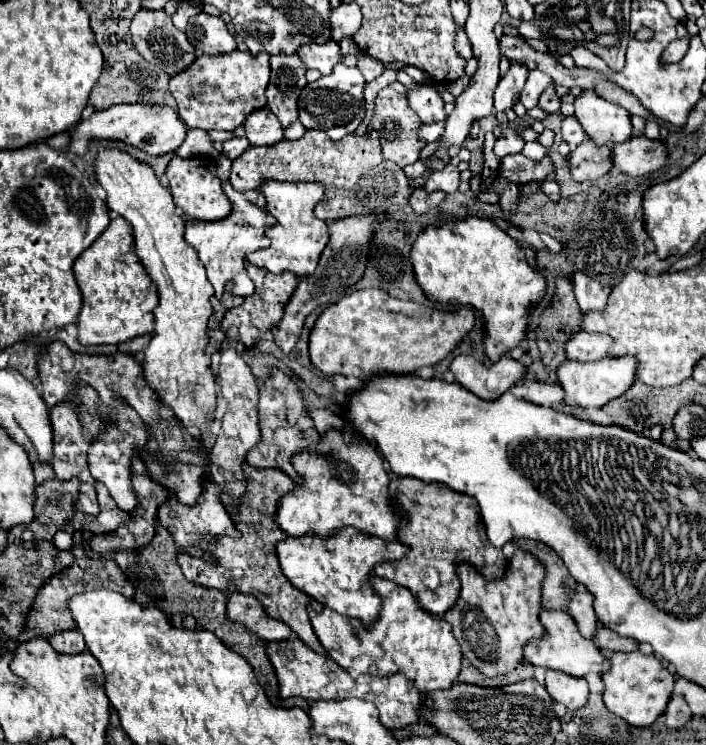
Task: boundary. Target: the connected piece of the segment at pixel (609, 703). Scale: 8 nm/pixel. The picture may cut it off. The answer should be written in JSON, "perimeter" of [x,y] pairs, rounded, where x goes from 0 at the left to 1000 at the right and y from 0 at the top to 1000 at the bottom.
{"perimeter":[[[909,874],[870,877],[864,882],[864,893],[864,901],[853,906],[858,919],[856,946],[864,957],[881,962],[898,976],[921,976],[943,954],[955,925],[955,906],[929,879],[912,879]]]}

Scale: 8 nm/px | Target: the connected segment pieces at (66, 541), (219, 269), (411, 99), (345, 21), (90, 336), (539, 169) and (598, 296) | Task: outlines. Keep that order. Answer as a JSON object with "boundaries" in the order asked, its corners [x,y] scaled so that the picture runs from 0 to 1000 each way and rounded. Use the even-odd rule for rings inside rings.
{"boundaries":[[[[110,705],[82,713],[82,715],[76,718],[76,732],[79,732],[82,737],[102,737],[102,718],[105,718],[105,713],[113,713]]],[[[329,254],[329,286],[314,297],[266,297],[263,299],[263,323],[280,337],[283,350],[292,358],[295,374],[306,391],[306,399],[314,401],[317,383],[331,380],[329,393],[340,399],[354,399],[360,393],[360,380],[346,361],[346,348],[351,340],[380,332],[380,318],[374,315],[377,305],[391,302],[391,294],[380,294],[377,264],[368,256],[331,256]]],[[[598,117],[598,119],[584,119],[578,122],[578,138],[589,149],[598,165],[620,165],[632,162],[632,149],[629,149],[629,136],[623,125],[612,117]]],[[[482,7],[467,20],[467,36],[470,36],[470,52],[482,58],[487,50],[499,50],[510,39],[513,17],[504,7]]],[[[176,291],[156,297],[133,329],[105,350],[105,372],[119,396],[108,431],[116,463],[164,463],[218,444],[215,417],[224,409],[224,393],[193,340],[187,340],[187,310]]],[[[731,205],[731,208],[720,208],[708,213],[708,224],[711,224],[708,238],[731,248],[742,248],[751,243],[771,243],[771,238],[779,232],[779,221],[782,221],[779,211],[771,211],[765,219],[759,219],[742,211],[739,205]]],[[[813,366],[810,380],[813,380],[813,393],[816,393],[824,420],[853,417],[858,412],[864,393],[847,377],[839,377],[839,372],[827,366]]]]}

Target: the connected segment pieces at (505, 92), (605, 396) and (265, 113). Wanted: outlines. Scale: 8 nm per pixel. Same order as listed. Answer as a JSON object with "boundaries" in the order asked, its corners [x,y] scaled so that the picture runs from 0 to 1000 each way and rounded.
{"boundaries":[[[[725,87],[720,98],[708,106],[705,119],[700,125],[700,146],[708,152],[717,152],[728,144],[728,138],[737,133],[737,125],[742,119],[748,103],[748,93],[742,87]]],[[[858,479],[856,485],[844,487],[822,487],[822,485],[802,485],[790,495],[790,509],[796,522],[802,525],[802,536],[819,541],[822,546],[856,546],[858,541],[881,533],[895,514],[901,511],[901,495],[904,495],[904,482],[898,479]]],[[[368,146],[368,152],[357,152],[357,157],[351,157],[351,162],[346,165],[346,173],[354,195],[365,197],[391,195],[402,187],[402,176],[397,173],[391,157],[385,157],[382,146]]]]}

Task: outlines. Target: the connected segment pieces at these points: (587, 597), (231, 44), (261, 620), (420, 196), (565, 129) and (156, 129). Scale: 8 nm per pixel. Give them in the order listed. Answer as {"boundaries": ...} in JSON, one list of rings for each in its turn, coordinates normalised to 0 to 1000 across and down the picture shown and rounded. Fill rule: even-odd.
{"boundaries":[[[[822,788],[816,801],[810,801],[810,807],[807,807],[805,823],[816,834],[822,850],[833,858],[841,858],[844,842],[847,842],[847,828],[841,823],[841,799]]],[[[280,17],[269,23],[263,36],[266,55],[292,74],[317,74],[334,68],[334,52],[326,47],[312,23]]],[[[329,796],[323,801],[323,828],[377,860],[402,860],[414,852],[408,839],[374,823],[374,815],[363,801],[346,801],[343,796]]],[[[589,254],[589,259],[584,259],[584,264],[581,264],[581,275],[592,289],[598,289],[598,286],[618,281],[629,270],[629,264],[632,262],[623,256],[620,259],[603,259],[601,254]]],[[[802,157],[796,162],[796,187],[805,195],[822,195],[830,187],[830,179],[827,179],[824,168],[816,162],[816,157]]],[[[161,141],[156,146],[133,149],[127,157],[116,160],[113,168],[108,168],[99,176],[96,203],[110,211],[119,211],[127,189],[144,187],[144,189],[173,189],[178,195],[187,195],[187,197],[204,203],[207,208],[221,211],[227,205],[241,205],[249,197],[255,197],[263,184],[263,176],[266,173],[263,173],[261,162],[241,144],[207,146],[204,141]]]]}

